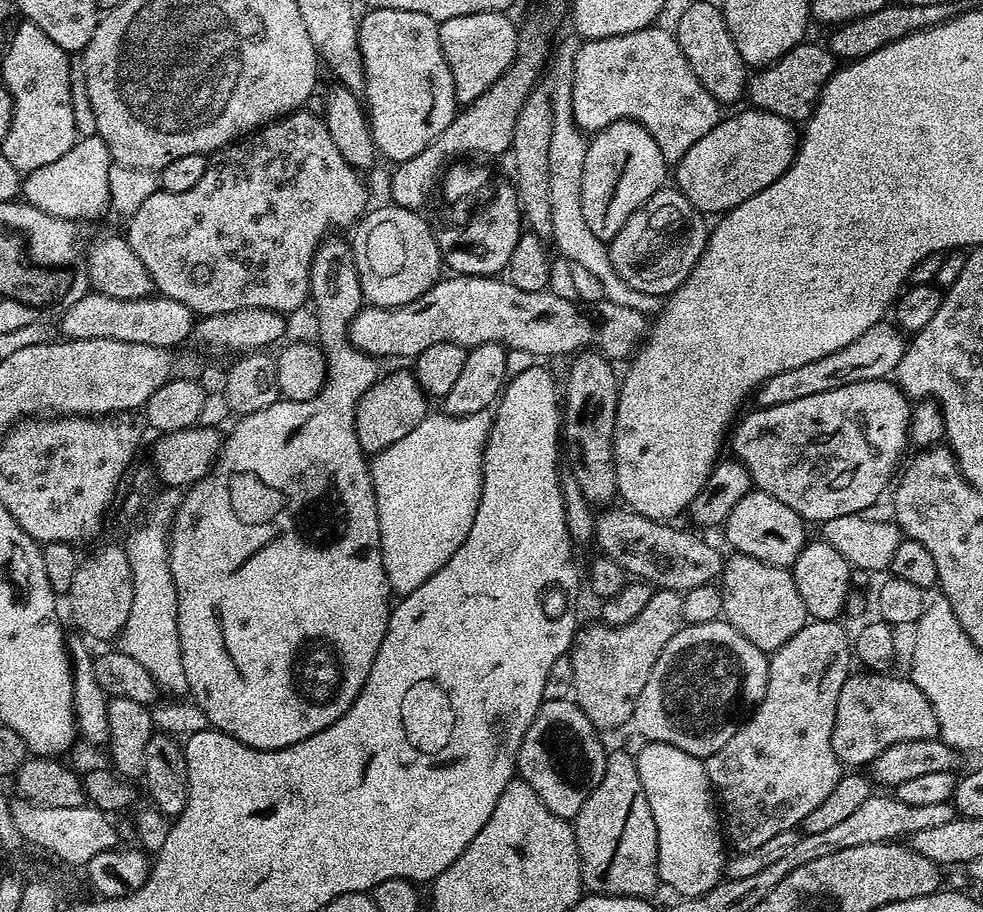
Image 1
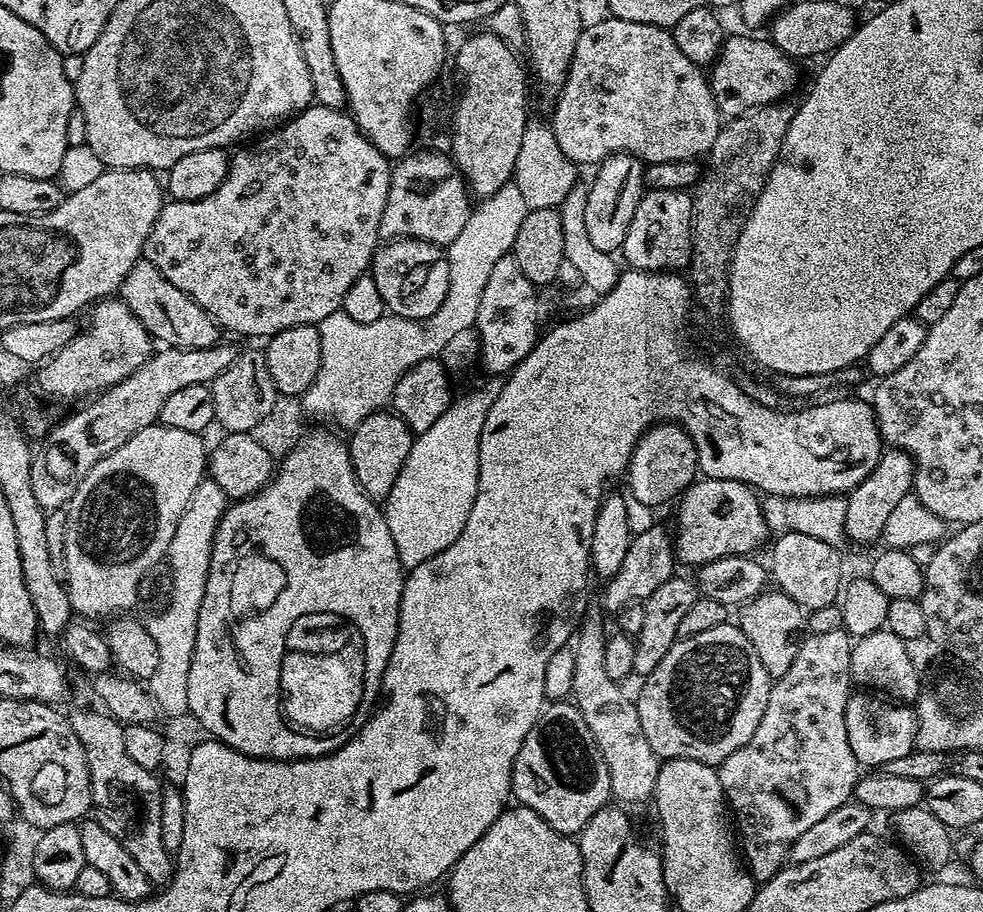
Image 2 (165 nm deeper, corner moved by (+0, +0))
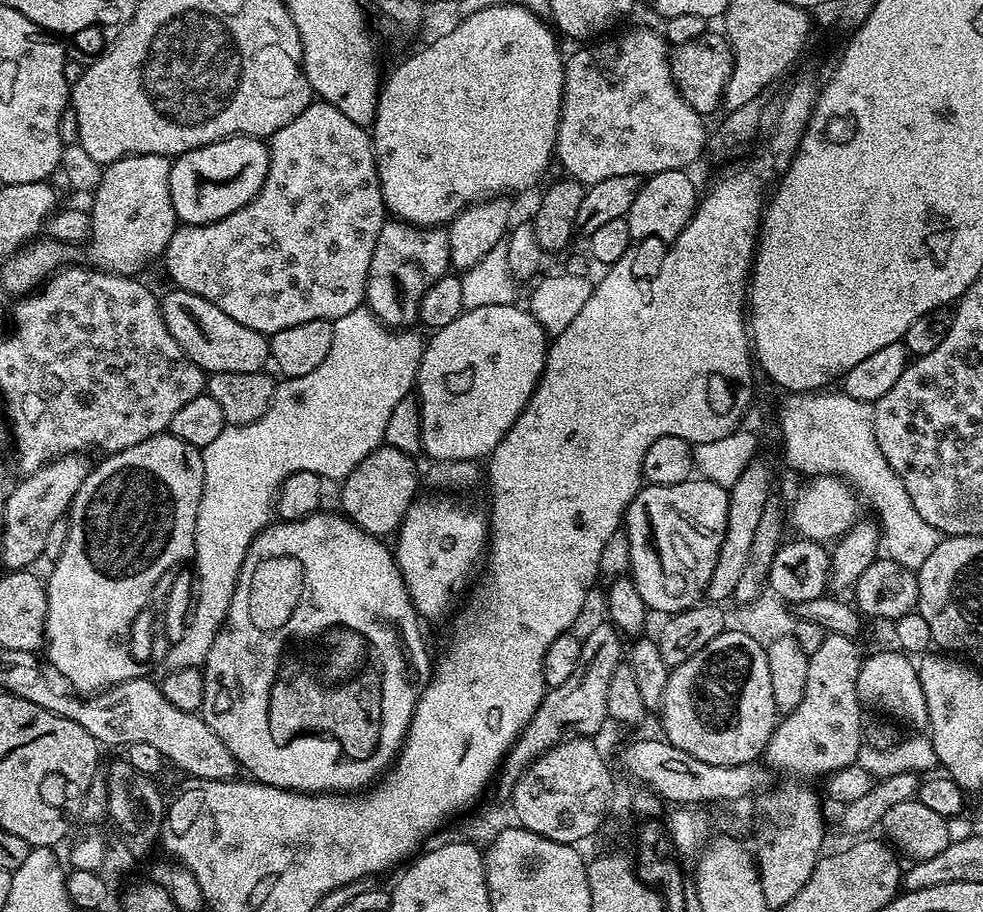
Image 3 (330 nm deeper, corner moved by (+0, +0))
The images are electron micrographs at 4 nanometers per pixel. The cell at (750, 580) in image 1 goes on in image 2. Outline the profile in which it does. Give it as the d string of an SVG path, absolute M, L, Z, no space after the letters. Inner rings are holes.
M765 590L744 604L739 612L738 627L746 634L746 638L750 638L750 646L754 646L754 654L762 658L762 666L766 666L766 674L770 678L786 674L786 670L790 670L790 662L798 658L800 642L806 635L808 626L806 609L784 592Z

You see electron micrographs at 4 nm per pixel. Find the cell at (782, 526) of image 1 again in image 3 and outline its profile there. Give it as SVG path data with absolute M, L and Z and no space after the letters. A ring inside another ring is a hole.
M689 478L678 482L674 486L658 486L657 484L645 483L643 487L641 487L638 495L632 499L632 505L629 506L627 512L624 513L622 528L623 531L628 533L628 545L630 546L630 558L632 559L630 578L636 583L638 594L642 594L642 602L645 608L651 610L653 613L664 612L663 614L681 612L687 608L692 608L705 599L708 583L712 581L712 575L716 569L720 547L722 546L724 535L728 529L728 489L703 478Z

